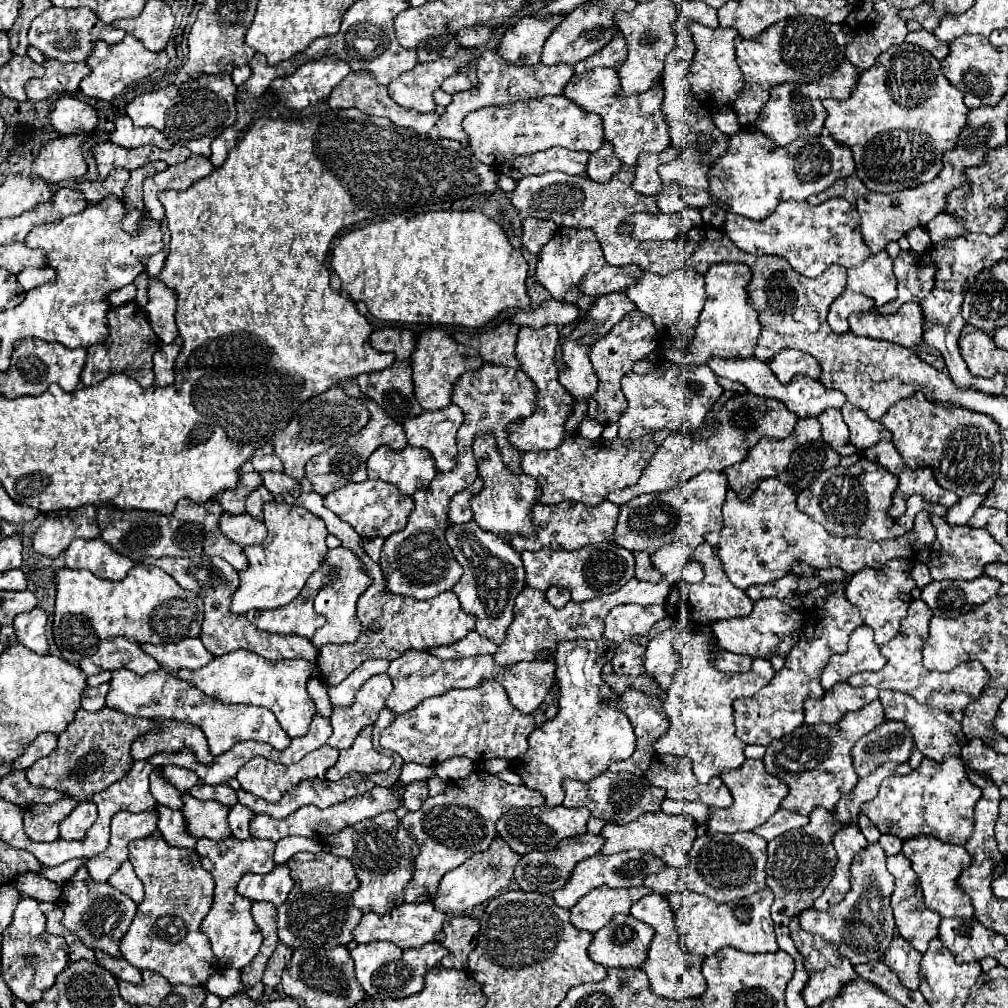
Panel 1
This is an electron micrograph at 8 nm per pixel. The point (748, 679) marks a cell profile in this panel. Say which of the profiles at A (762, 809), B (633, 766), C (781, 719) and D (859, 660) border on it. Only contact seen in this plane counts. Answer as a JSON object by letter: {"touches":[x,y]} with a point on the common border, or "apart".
{"A":{"touches":[734,769]},"B":{"touches":[667,729]},"C":{"touches":[745,697]},"D":"apart"}

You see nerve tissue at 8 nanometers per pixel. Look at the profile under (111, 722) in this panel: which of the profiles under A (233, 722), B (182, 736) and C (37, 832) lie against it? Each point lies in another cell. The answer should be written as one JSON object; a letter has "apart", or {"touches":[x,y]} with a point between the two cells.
{"A":{"touches":[129,714]},"B":{"touches":[139,736]},"C":{"touches":[73,796]}}

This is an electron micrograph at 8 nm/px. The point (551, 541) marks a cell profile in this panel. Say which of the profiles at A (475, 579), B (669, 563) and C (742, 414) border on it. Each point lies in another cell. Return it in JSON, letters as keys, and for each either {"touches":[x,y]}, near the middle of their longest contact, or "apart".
{"A":{"touches":[512,546]},"B":"apart","C":{"touches":[613,502]}}

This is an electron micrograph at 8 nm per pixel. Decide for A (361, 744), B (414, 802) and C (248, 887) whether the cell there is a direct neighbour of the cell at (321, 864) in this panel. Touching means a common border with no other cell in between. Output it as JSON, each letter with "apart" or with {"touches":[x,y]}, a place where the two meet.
{"A":"apart","B":"apart","C":{"touches":[291,887]}}

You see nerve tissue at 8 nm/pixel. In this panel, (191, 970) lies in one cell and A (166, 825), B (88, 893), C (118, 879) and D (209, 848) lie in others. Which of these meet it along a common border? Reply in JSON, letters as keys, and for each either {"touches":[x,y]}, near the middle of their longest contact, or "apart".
{"A":{"touches":[174,846]},"B":{"touches":[125,931]},"C":{"touches":[140,879]},"D":{"touches":[209,909]}}

